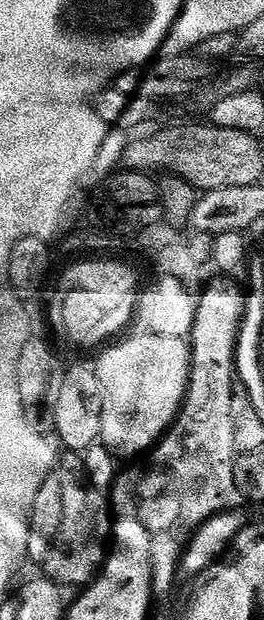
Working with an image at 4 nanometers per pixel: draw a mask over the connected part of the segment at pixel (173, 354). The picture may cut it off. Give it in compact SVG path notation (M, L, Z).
M132 333L129 339L121 338L121 343L113 342L94 362L94 370L100 382L102 393L102 417L100 418L100 438L109 451L117 456L132 455L135 451L147 452L168 429L169 423L176 418L188 385L190 366L190 347L178 337L158 337Z

